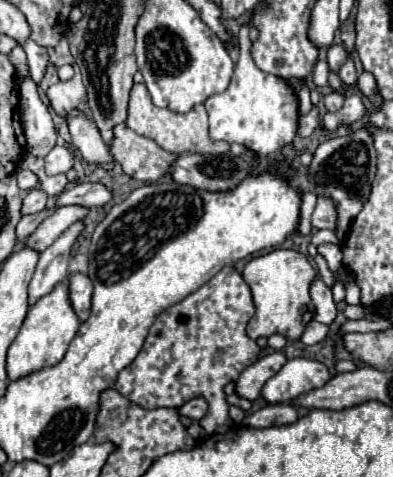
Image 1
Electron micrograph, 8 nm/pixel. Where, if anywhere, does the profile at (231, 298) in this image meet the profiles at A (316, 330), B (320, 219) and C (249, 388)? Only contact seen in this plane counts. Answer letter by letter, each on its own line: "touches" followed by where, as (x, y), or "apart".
A: apart
B: apart
C: touches (248, 366)

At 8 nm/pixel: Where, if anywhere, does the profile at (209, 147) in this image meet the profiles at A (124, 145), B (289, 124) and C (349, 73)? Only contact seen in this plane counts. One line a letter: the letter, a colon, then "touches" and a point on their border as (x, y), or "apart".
A: touches (151, 139)
B: touches (208, 128)
C: apart

